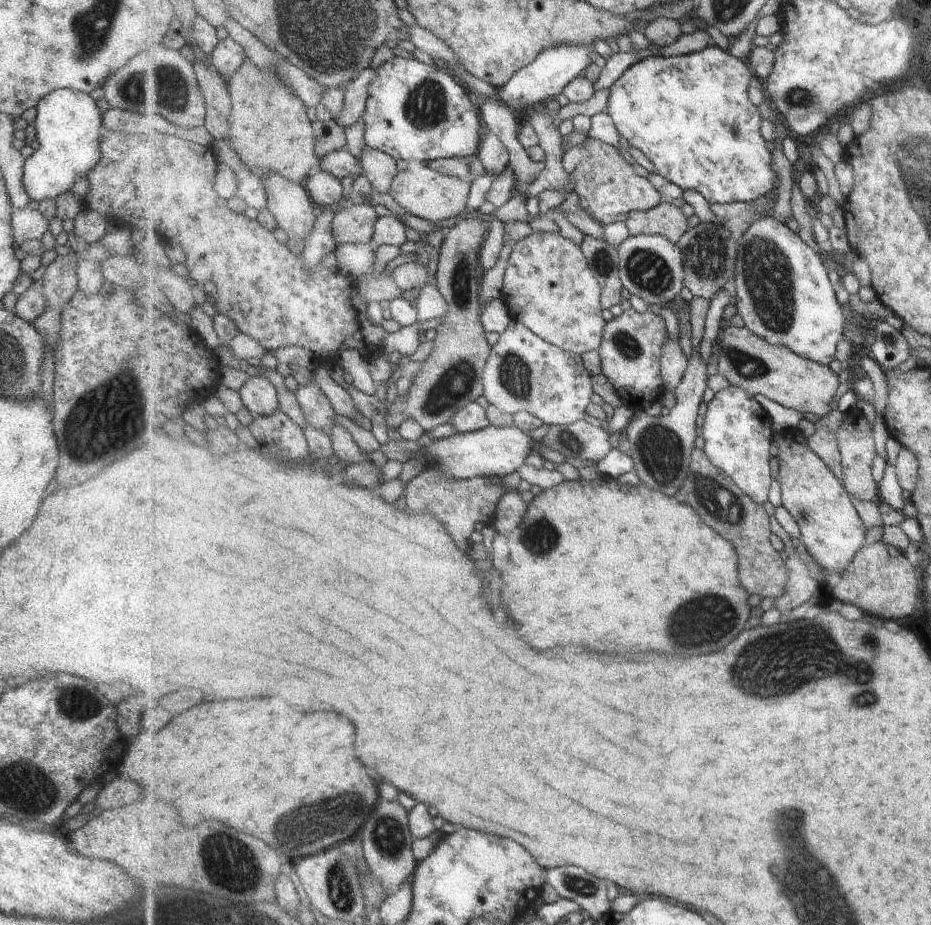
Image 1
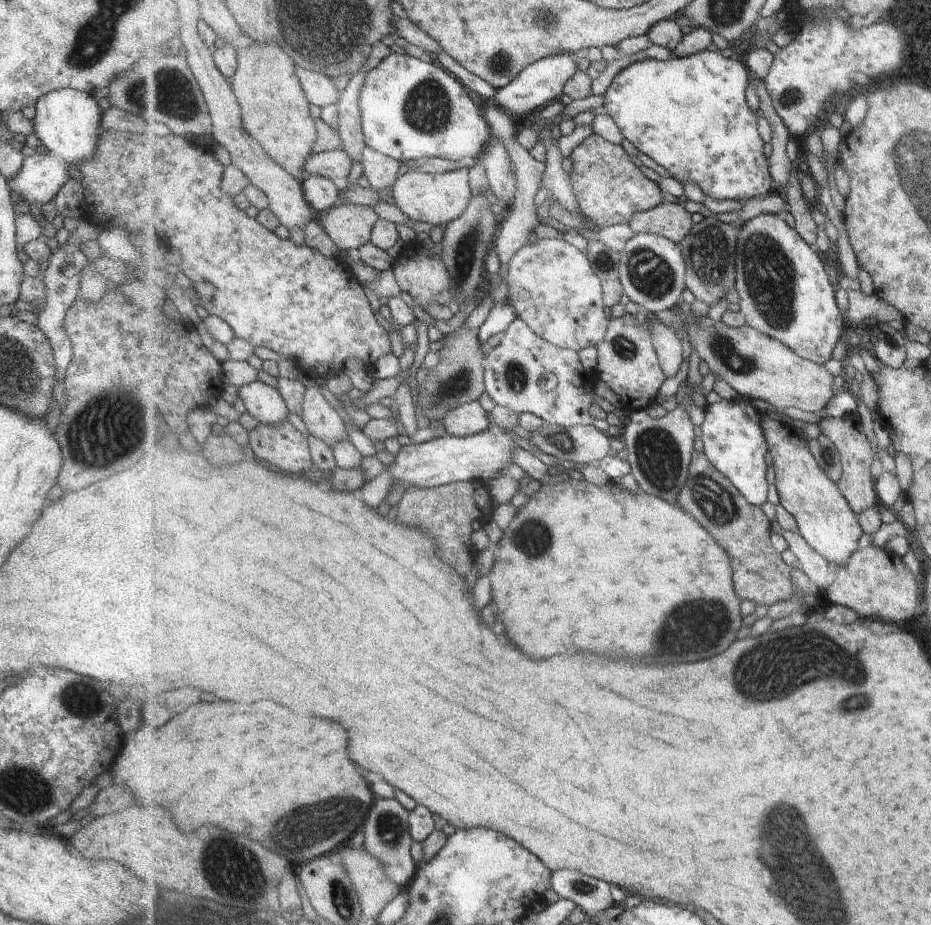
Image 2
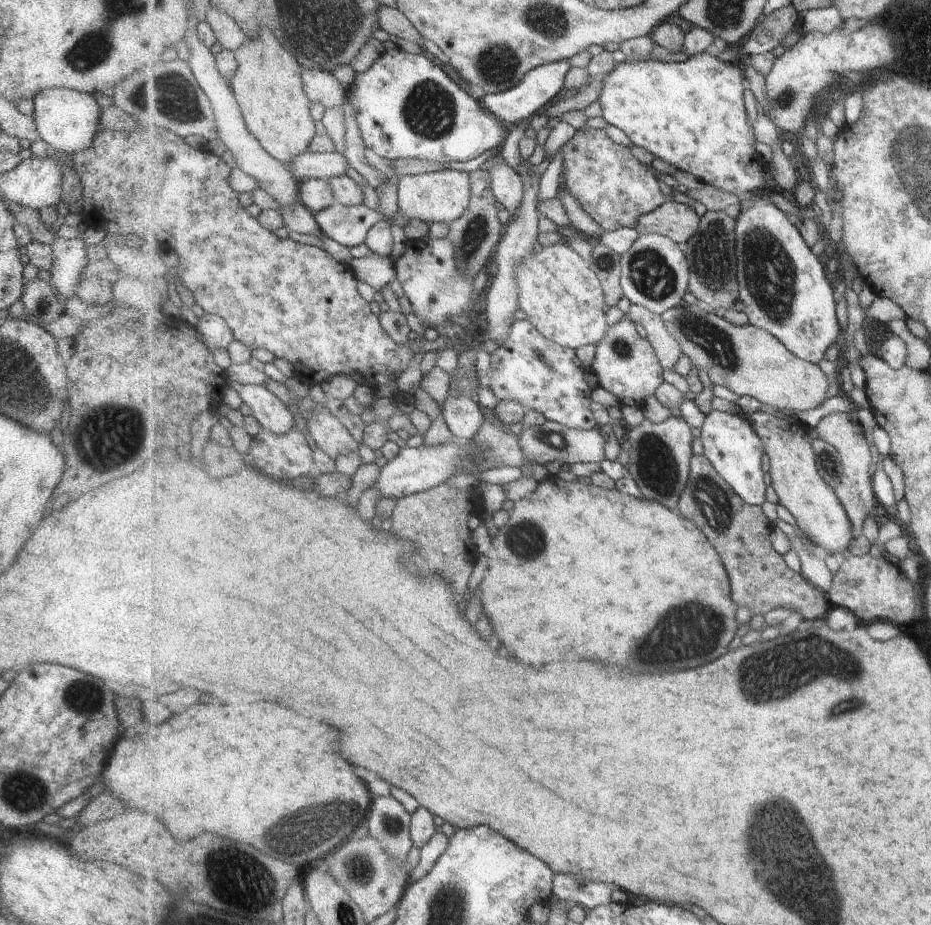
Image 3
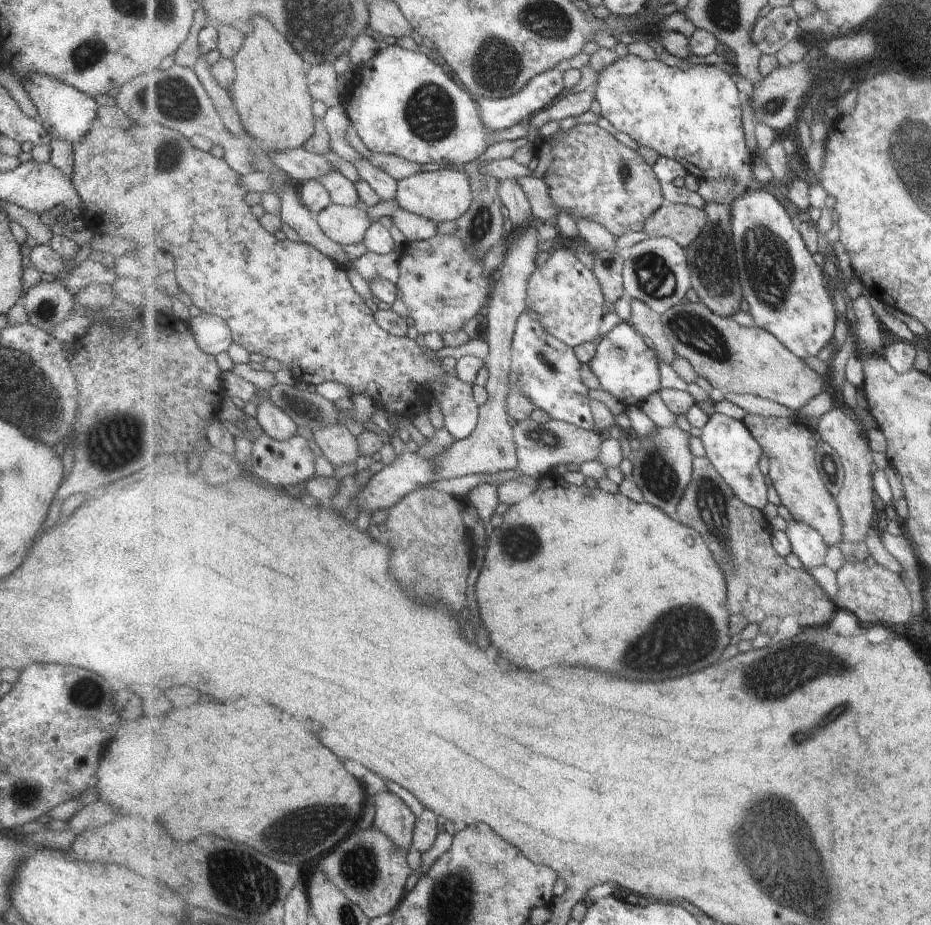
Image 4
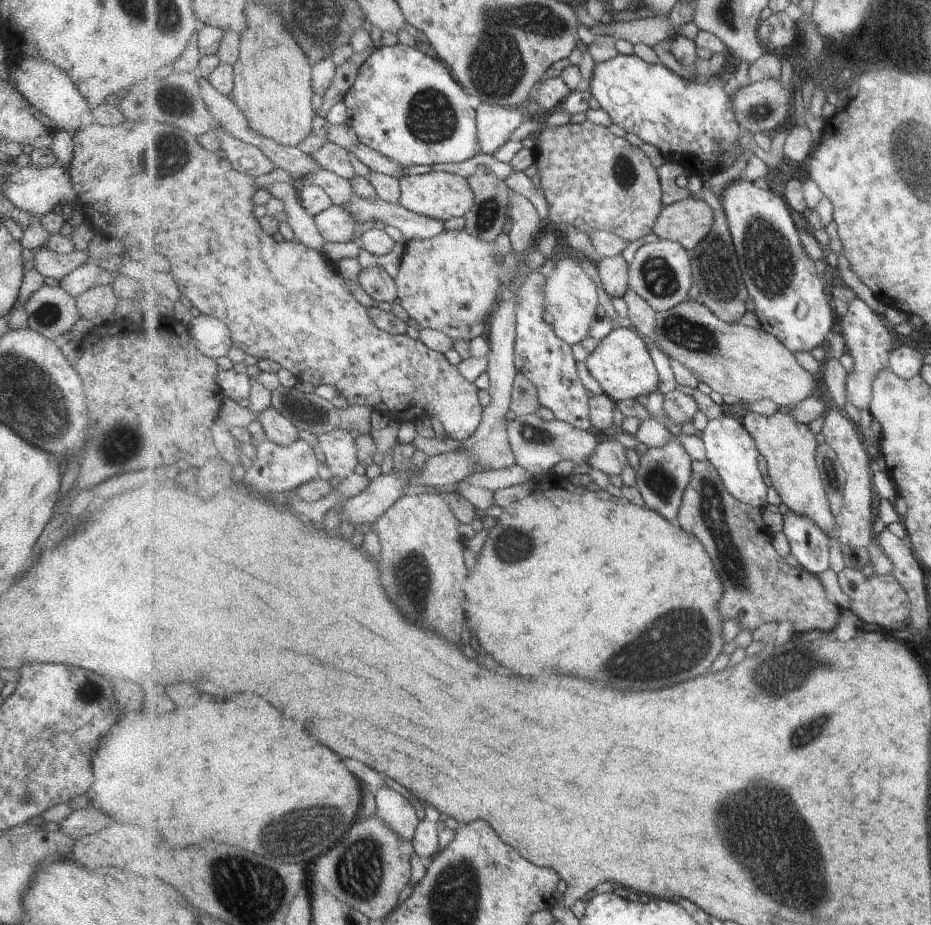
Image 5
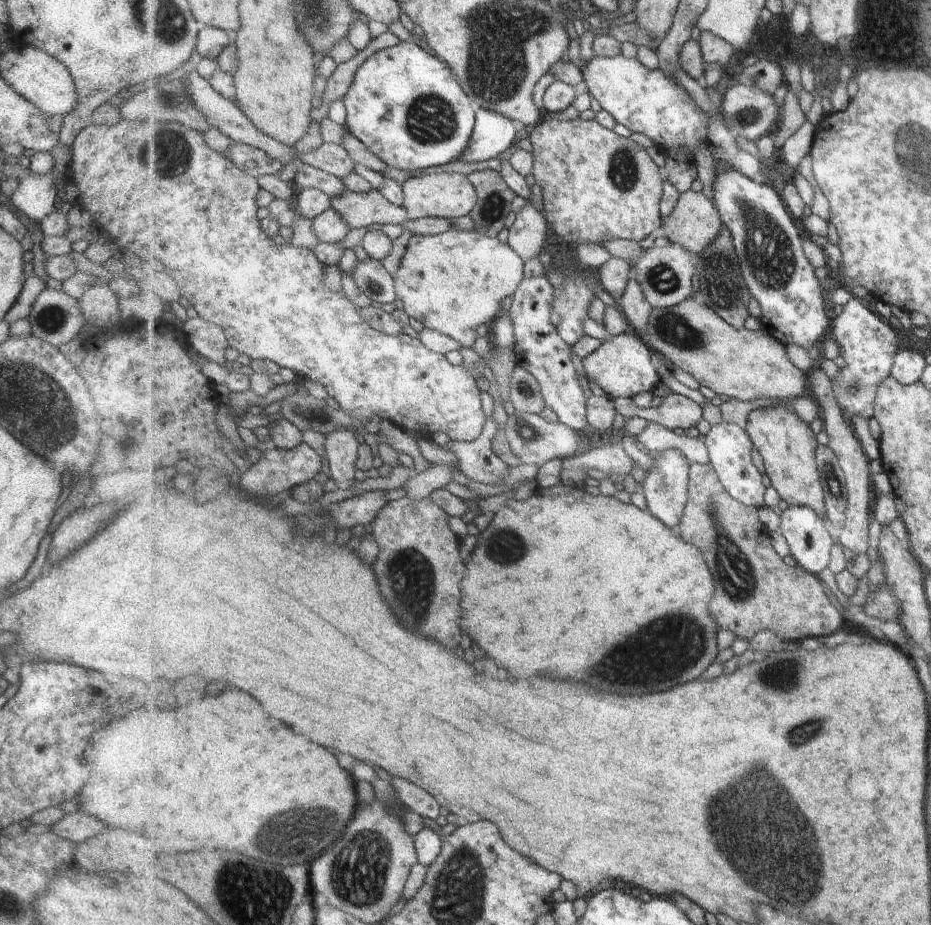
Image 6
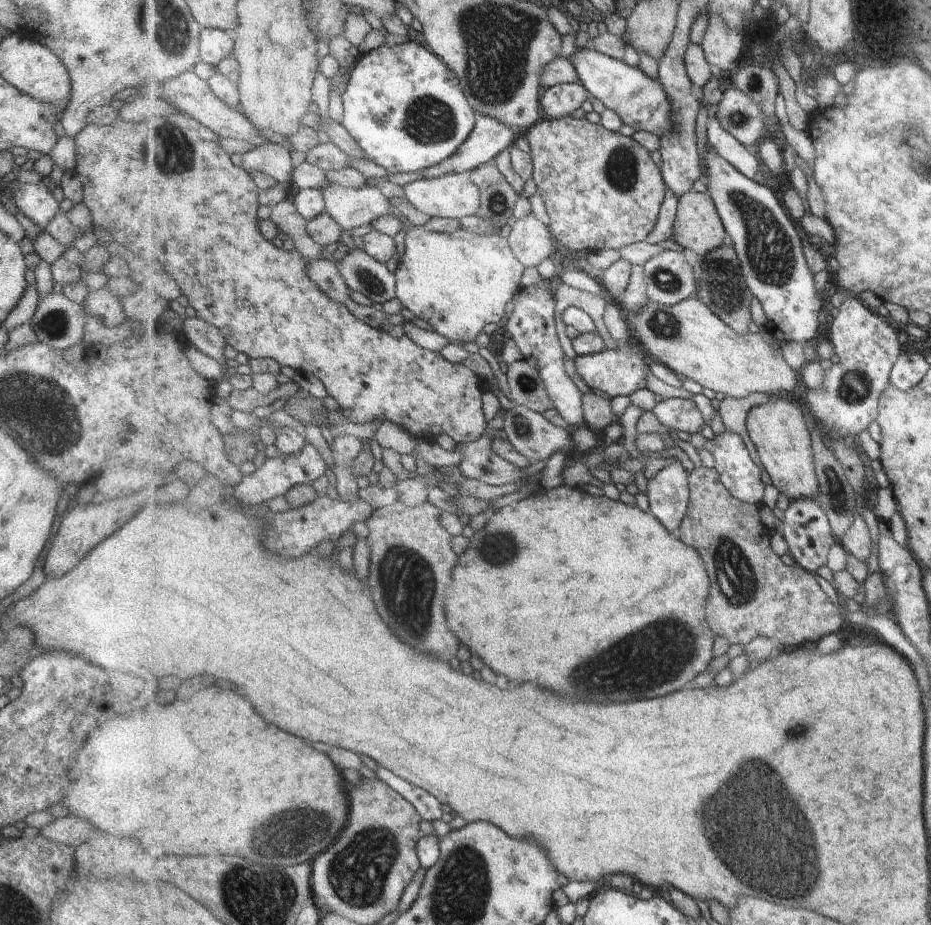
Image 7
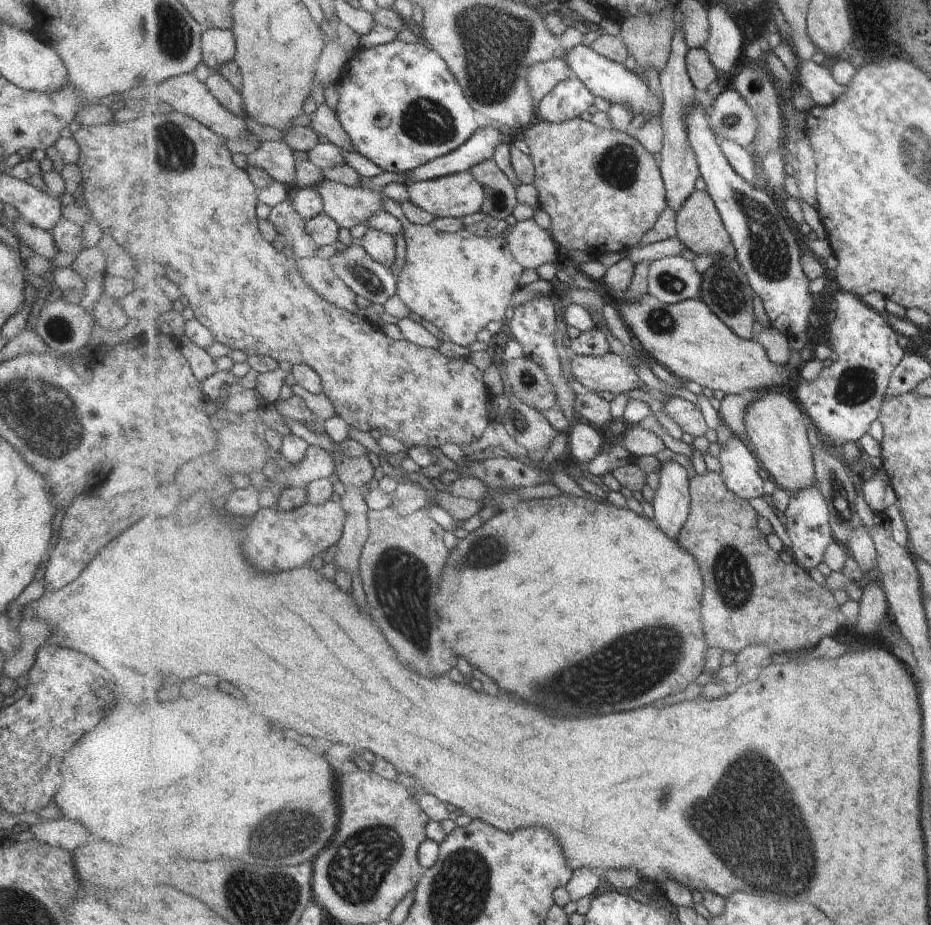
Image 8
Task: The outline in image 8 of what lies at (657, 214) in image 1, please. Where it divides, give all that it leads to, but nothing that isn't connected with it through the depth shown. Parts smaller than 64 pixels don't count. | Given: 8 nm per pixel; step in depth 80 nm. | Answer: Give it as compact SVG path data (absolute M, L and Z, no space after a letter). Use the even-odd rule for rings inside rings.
M707 191L693 192L677 213L678 238L696 256L723 255L732 245L720 211Z

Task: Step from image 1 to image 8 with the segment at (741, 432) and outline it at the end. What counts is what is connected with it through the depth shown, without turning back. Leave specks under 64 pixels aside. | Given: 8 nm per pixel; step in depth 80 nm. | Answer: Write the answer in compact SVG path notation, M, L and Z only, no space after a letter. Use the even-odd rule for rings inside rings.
M733 437L719 452L722 477L737 496L745 500L765 498L764 481L759 474L759 458L739 438Z

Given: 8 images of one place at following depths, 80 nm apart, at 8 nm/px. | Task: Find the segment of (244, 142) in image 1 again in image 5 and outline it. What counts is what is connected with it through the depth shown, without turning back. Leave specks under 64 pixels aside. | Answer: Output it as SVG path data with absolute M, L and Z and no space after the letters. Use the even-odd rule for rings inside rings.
M251 3L244 10L249 18L247 30L241 33L243 54L241 66L234 70L235 86L232 100L247 114L250 126L263 136L288 147L297 147L312 132L316 117L311 98L314 86L309 58L287 32L277 10L266 4Z

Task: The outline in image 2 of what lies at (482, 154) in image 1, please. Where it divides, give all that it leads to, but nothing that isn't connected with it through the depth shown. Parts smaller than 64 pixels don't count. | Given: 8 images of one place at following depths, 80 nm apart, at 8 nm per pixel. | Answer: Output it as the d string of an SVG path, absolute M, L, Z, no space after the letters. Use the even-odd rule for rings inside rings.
M493 137L488 150L481 156L480 162L486 168L490 188L502 206L512 206L516 199L517 179L515 171L511 172L511 159L506 144Z

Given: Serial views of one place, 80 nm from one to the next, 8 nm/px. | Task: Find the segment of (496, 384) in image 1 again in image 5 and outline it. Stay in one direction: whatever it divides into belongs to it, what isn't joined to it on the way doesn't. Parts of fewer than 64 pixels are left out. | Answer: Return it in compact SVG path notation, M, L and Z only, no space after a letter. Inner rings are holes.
M541 272L529 273L522 278L516 290L516 367L537 387L543 407L554 412L560 421L575 428L595 432L591 420L589 390L577 374L577 362L572 346L561 340L554 331L546 312L548 278Z

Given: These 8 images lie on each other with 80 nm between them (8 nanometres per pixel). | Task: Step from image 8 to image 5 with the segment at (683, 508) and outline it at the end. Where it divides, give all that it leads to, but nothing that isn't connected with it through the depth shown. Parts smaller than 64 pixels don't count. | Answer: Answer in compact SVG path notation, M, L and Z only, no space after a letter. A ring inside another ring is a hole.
M675 436L667 440L663 448L649 448L639 460L640 466L635 473L636 486L644 499L645 506L657 511L663 518L669 519L669 522L678 524L684 494L692 479L694 460Z

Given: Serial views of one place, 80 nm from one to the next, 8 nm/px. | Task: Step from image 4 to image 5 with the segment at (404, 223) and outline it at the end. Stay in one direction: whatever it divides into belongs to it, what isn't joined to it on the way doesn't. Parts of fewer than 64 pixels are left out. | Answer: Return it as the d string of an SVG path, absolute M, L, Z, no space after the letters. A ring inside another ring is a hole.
M354 194L343 208L351 213L359 225L369 220L380 220L385 225L397 227L408 241L433 238L446 230L442 220L411 212L403 205L383 200L379 195L366 199Z

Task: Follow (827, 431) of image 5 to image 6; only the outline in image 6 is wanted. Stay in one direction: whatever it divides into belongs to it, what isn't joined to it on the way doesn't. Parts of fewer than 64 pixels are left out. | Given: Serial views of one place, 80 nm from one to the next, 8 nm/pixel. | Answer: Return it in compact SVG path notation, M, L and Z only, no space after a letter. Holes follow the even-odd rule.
M822 369L813 370L810 375L810 385L813 393L817 396L818 404L821 407L823 419L823 429L829 441L828 446L837 454L839 463L846 478L847 494L849 500L849 510L847 510L847 522L841 530L840 537L836 540L843 548L849 548L855 554L866 555L869 550L869 514L871 515L871 501L873 491L871 491L871 466L870 459L866 455L862 442L859 440L854 427L849 419L843 416L843 410L837 403L832 381Z

